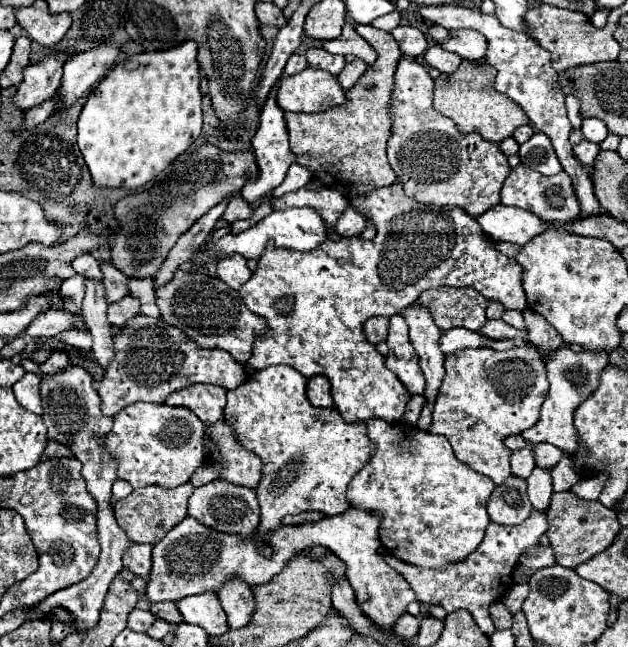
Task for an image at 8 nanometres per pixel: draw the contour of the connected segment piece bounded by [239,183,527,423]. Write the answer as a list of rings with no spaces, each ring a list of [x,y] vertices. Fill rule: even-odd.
[[[401,183],[375,189],[369,195],[350,199],[350,204],[363,216],[377,216],[377,235],[373,241],[361,237],[339,239],[315,247],[315,251],[283,251],[267,245],[263,257],[257,263],[253,277],[239,289],[243,303],[259,317],[267,321],[267,333],[255,337],[249,367],[259,371],[269,365],[289,365],[305,377],[325,375],[333,389],[335,409],[347,423],[369,421],[373,417],[397,423],[403,417],[405,405],[411,393],[403,383],[385,367],[385,359],[377,349],[365,341],[363,325],[369,317],[391,317],[409,307],[425,289],[447,287],[473,287],[485,299],[499,301],[505,309],[525,311],[525,291],[519,281],[521,267],[515,259],[499,255],[485,237],[483,229],[459,207],[431,207],[419,203],[403,193]]]

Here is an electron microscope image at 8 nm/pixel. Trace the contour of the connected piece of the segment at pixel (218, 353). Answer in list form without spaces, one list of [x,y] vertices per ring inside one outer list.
[[[135,315],[131,323],[127,323],[113,337],[115,359],[111,367],[107,367],[105,377],[97,385],[97,393],[101,397],[101,407],[105,415],[117,415],[123,407],[149,401],[149,403],[165,403],[165,399],[195,383],[219,385],[223,389],[235,389],[247,381],[247,371],[243,365],[235,363],[235,359],[223,349],[203,349],[197,343],[191,343],[183,331],[163,323],[163,319],[153,319],[147,315]]]

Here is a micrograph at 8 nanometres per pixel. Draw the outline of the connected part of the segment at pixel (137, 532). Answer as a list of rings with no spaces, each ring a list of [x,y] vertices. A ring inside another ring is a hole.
[[[183,483],[175,489],[161,489],[161,487],[143,487],[133,489],[131,495],[125,499],[119,499],[115,503],[115,519],[121,525],[121,529],[135,541],[135,543],[159,543],[177,523],[181,523],[187,517],[187,499],[193,491],[191,483]]]

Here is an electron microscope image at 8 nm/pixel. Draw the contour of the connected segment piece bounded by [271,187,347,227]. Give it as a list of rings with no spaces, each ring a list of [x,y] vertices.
[[[299,189],[293,193],[287,193],[283,197],[277,197],[271,201],[273,209],[287,209],[287,207],[311,207],[315,211],[319,211],[321,219],[333,227],[339,219],[339,215],[345,211],[347,207],[347,199],[343,199],[343,195],[335,189]]]

